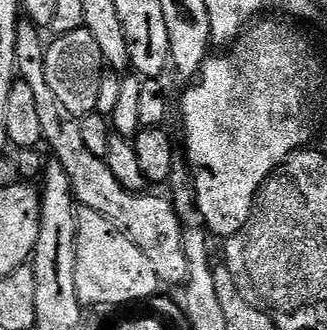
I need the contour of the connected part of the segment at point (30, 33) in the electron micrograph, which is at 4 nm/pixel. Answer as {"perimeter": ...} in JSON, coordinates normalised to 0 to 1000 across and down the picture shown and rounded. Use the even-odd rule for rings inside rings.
{"perimeter":[[[70,58],[55,73],[55,103],[49,106],[49,191],[55,194],[52,230],[73,252],[86,252],[86,267],[98,273],[101,294],[110,297],[110,327],[122,345],[122,397],[128,400],[128,424],[138,448],[153,448],[162,485],[183,494],[183,506],[196,506],[196,518],[208,530],[208,555],[220,555],[220,579],[226,582],[226,606],[248,630],[278,633],[306,652],[318,652],[318,664],[330,664],[349,685],[373,697],[391,724],[404,724],[404,736],[416,736],[416,748],[428,748],[428,761],[440,761],[440,773],[453,773],[453,797],[465,797],[465,821],[477,821],[486,855],[498,867],[544,864],[554,867],[569,842],[581,833],[575,809],[575,785],[563,773],[563,712],[557,709],[557,664],[544,652],[535,612],[520,612],[508,597],[480,597],[462,579],[437,579],[431,585],[407,585],[391,579],[361,552],[355,530],[343,530],[343,518],[330,518],[321,485],[294,470],[281,470],[281,458],[269,458],[269,442],[257,436],[257,421],[245,400],[245,364],[220,348],[220,336],[205,336],[187,312],[183,300],[171,300],[171,288],[159,288],[159,264],[147,264],[147,239],[135,230],[135,179],[141,176],[144,127],[128,124],[131,103],[113,76],[98,73],[92,61]]]}

